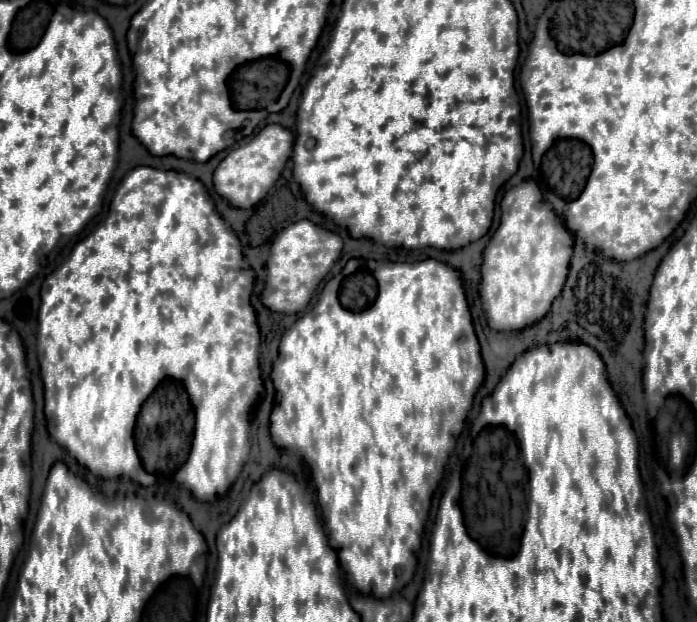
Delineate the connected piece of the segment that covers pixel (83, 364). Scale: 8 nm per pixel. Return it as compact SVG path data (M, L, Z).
M154 167L134 169L124 181L122 187L118 187L112 203L110 213L106 221L92 233L90 237L82 239L76 245L76 251L72 251L68 261L58 270L51 273L42 283L42 305L38 313L38 361L40 361L40 375L44 381L44 413L48 421L50 437L62 445L80 465L88 467L94 475L100 477L120 477L126 475L129 479L142 487L154 484L155 476L149 473L143 466L136 451L134 443L134 428L138 411L146 397L156 389L156 385L164 377L176 377L186 385L186 399L190 407L190 419L192 419L192 449L190 457L176 472L175 478L178 483L188 487L198 501L210 501L218 495L224 495L228 487L236 481L244 461L250 453L250 421L253 409L257 401L265 393L262 383L262 371L260 371L260 327L258 327L258 315L252 307L252 291L254 291L256 275L252 267L246 263L242 255L240 239L232 229L228 229L224 217L218 215L214 209L214 203L200 179L188 177L182 171L162 171Z

